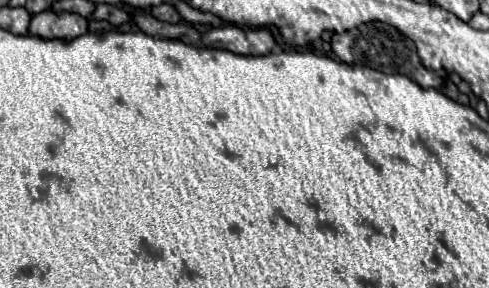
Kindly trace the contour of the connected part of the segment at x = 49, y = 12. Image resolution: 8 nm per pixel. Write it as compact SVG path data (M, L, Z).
M45 9L31 17L29 33L37 37L45 37L45 39L59 37L59 39L69 41L73 37L87 33L87 19L69 11L57 13L53 9Z

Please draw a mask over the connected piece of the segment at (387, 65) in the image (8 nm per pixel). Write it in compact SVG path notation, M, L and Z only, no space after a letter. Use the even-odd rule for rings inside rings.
M365 23L361 27L355 27L351 31L345 33L333 33L333 49L335 53L341 57L341 61L345 63L355 63L355 65L365 65L383 73L401 73L411 77L415 83L419 83L421 87L433 87L439 89L447 77L445 69L427 69L421 65L421 59L417 55L415 43L401 35L397 29L393 29L391 25L385 23Z

